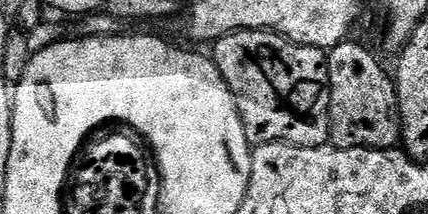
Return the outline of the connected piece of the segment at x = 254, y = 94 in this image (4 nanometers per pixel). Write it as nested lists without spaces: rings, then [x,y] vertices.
[[[232,31],[213,44],[212,58],[234,95],[251,145],[291,143],[297,147],[325,147],[330,143],[330,74],[323,48],[305,47],[272,31]]]

